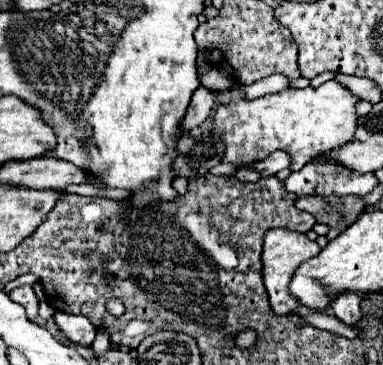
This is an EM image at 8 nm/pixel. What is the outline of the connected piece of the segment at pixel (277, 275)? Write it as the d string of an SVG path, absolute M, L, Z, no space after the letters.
M273 229L265 235L265 243L263 243L263 279L265 279L265 289L269 293L269 301L271 301L271 309L277 315L291 315L295 309L303 307L289 291L289 283L297 271L297 267L315 257L321 251L321 247L315 241L309 241L303 233L293 233L289 229Z

